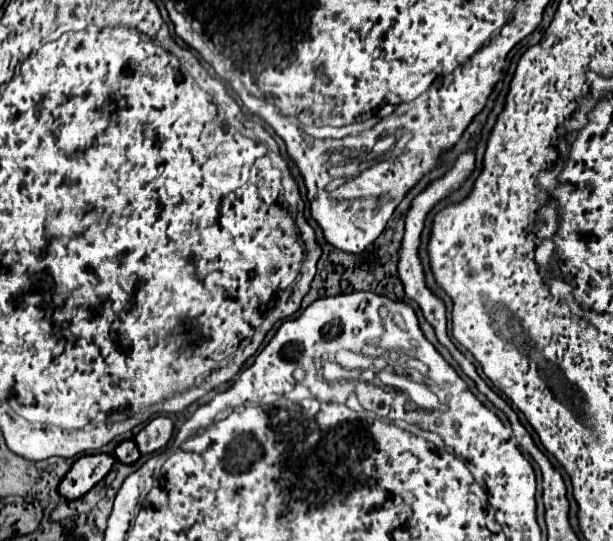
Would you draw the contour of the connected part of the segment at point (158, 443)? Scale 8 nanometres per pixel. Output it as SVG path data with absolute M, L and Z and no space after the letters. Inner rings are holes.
M155 417L149 425L145 425L137 437L135 443L141 453L155 453L163 449L173 435L173 421L169 417Z

